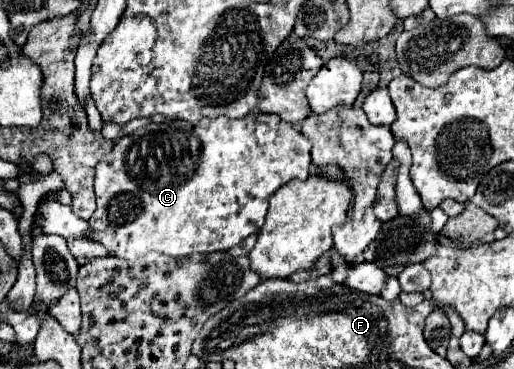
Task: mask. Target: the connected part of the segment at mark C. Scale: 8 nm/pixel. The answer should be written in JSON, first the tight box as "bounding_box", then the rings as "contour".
{"bounding_box":[88,112,310,260],"contour":[[[252,112],[244,118],[202,118],[198,122],[184,122],[184,120],[166,120],[162,124],[148,124],[144,128],[138,128],[134,134],[120,138],[112,152],[104,156],[104,160],[96,166],[96,178],[94,178],[94,192],[96,192],[96,212],[92,214],[92,218],[88,220],[90,228],[96,230],[98,234],[92,236],[92,240],[104,244],[108,248],[108,252],[112,256],[118,258],[126,258],[126,260],[134,260],[138,256],[144,256],[146,252],[162,252],[174,258],[182,258],[182,256],[190,256],[190,254],[210,254],[210,252],[218,252],[218,250],[230,250],[234,244],[242,242],[246,236],[258,232],[264,224],[264,216],[268,210],[268,198],[286,182],[298,178],[298,180],[306,180],[310,176],[310,140],[304,138],[304,134],[300,134],[292,124],[284,122],[280,116],[274,114],[262,114],[262,112]]]}

